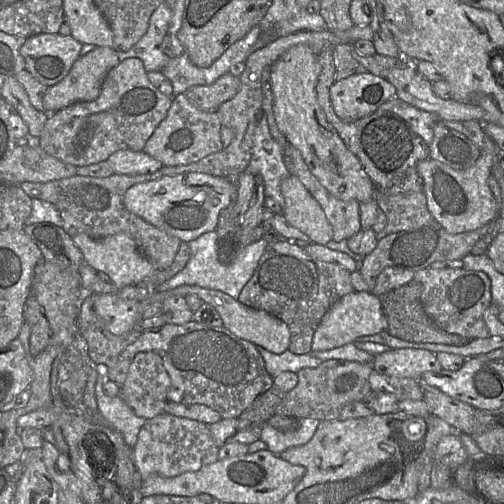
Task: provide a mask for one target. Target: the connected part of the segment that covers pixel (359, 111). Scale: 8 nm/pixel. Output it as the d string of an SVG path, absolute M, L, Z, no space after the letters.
M370 72L353 74L335 81L330 87L333 108L336 114L347 122L374 113L394 96L395 87L387 79Z

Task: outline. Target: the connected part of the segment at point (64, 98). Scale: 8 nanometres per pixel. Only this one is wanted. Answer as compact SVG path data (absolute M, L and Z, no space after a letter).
M96 47L80 55L66 77L48 87L43 97L44 112L53 113L77 102L95 100L106 74L119 62L118 52L112 47Z

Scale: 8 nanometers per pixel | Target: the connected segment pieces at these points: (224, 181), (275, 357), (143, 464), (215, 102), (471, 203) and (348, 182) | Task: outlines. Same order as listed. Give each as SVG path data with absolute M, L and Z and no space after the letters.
M186 172L137 183L127 189L123 203L131 213L181 242L188 243L204 233L216 230L221 211L236 201L236 192L234 178Z
M259 345L255 347L261 353L265 367L273 378L284 371L297 373L303 368L316 368L321 364L320 359L310 354L294 354L289 349L281 354L275 354Z
M168 413L147 420L133 447L134 462L142 480L151 474L174 477L185 472L197 471L216 462L218 452L219 447L212 437L208 424Z
M227 72L210 85L197 85L185 93L199 109L217 111L225 101L233 98L240 90L240 78Z
M481 152L478 160L467 169L454 169L429 157L417 163L416 170L423 180L428 210L447 232L458 234L473 231L497 217L499 210L487 180L498 159L498 155Z
M306 45L292 46L272 65L270 77L276 124L289 143L301 152L312 174L341 200L362 203L375 198L376 190L360 160L347 148L319 105L317 55Z

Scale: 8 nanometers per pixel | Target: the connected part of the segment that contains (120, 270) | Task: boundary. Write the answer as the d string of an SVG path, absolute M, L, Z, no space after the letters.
M81 233L73 236L72 241L82 252L85 262L94 270L106 273L118 288L139 285L157 269L126 233L117 233L100 239L94 239Z

